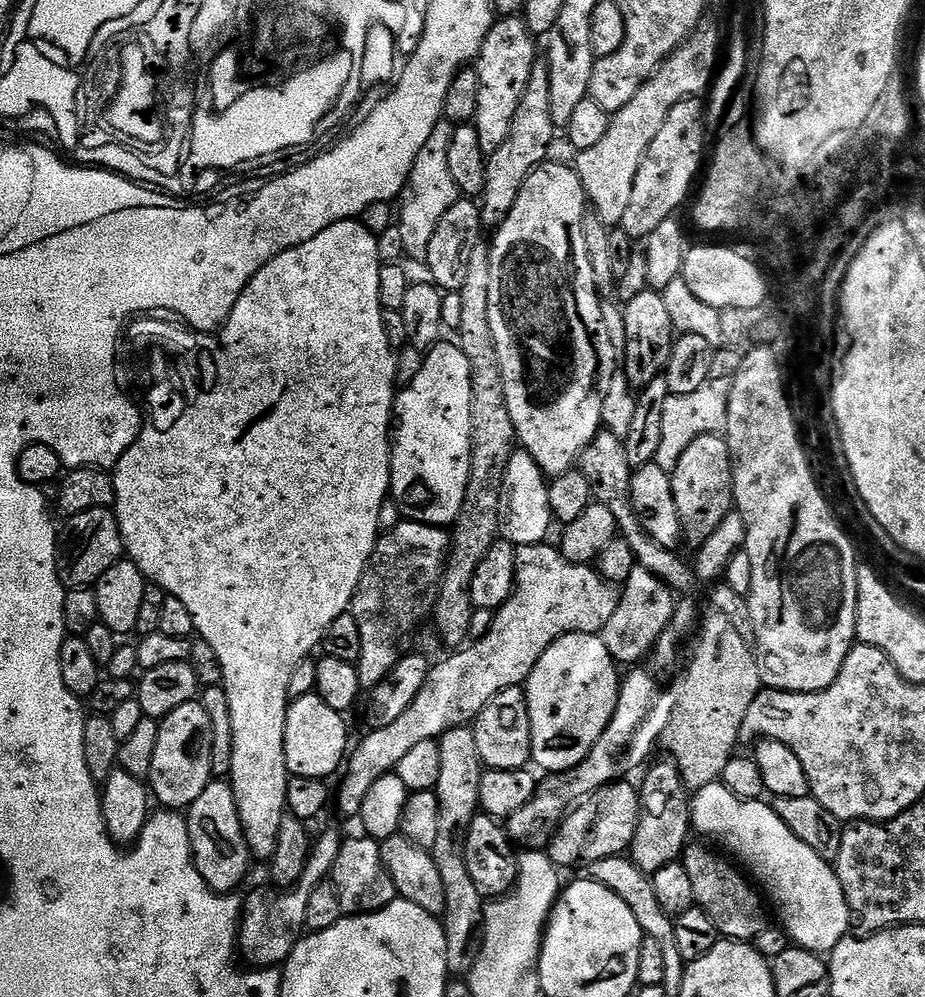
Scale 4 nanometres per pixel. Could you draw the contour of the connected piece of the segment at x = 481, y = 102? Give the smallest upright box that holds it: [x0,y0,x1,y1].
[474,15,538,157]

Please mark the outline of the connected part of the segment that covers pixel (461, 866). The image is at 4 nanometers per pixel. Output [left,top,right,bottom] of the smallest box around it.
[431,728,486,978]

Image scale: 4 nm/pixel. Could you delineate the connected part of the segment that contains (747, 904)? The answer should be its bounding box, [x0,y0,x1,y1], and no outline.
[682,843,766,942]

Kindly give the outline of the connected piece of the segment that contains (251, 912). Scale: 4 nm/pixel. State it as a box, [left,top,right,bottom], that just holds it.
[238,832,342,970]

